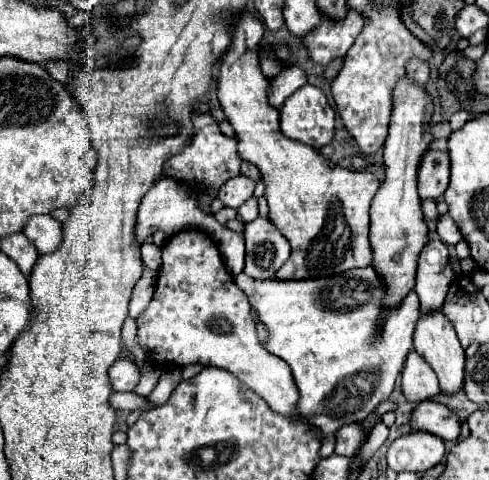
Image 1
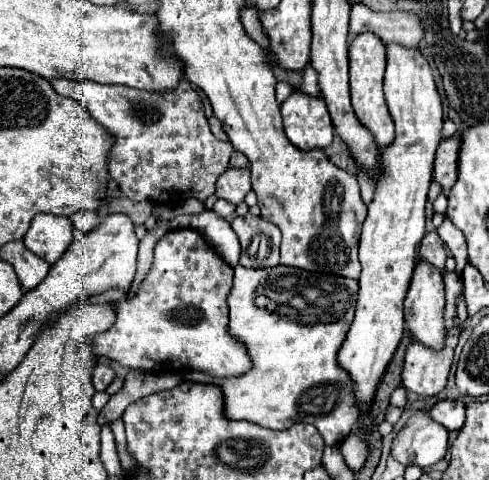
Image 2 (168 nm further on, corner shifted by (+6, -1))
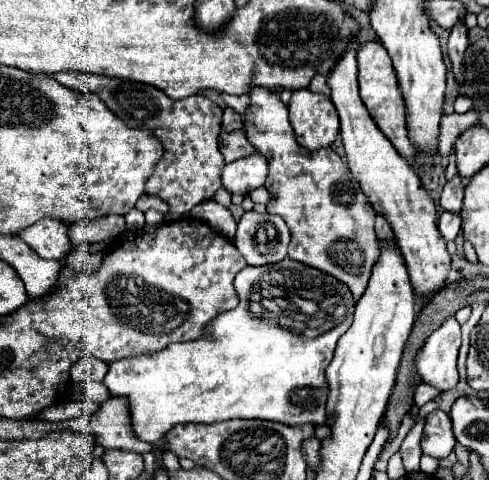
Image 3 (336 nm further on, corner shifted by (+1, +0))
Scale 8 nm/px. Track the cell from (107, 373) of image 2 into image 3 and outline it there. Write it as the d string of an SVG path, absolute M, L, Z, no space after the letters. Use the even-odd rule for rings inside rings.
M88 356L88 358L80 358L70 374L72 374L72 380L74 382L84 382L84 380L96 380L96 382L102 382L104 376L108 372L108 364L94 358L94 356Z

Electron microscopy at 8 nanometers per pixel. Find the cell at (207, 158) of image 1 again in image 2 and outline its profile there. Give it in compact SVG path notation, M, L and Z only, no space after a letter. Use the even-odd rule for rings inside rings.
M53 79L51 85L59 95L81 101L109 129L115 139L109 171L131 201L179 203L191 197L205 201L215 193L215 181L229 167L233 145L219 141L211 133L201 97L187 79L177 89L165 93L141 91L127 85L101 85L95 81Z

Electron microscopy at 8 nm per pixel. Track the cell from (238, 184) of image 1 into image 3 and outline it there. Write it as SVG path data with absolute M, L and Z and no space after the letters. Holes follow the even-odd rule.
M252 154L232 164L226 164L222 172L222 186L230 194L248 196L254 188L260 188L264 184L266 174L268 174L268 166L264 156Z

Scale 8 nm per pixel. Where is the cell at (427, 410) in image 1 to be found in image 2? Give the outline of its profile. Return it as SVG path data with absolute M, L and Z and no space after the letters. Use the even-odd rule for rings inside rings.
M439 401L431 409L431 417L439 421L447 431L459 431L465 423L465 403L463 401Z

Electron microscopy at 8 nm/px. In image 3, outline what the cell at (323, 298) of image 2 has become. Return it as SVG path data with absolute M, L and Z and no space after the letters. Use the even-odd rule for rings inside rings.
M284 258L282 262L278 264L268 264L268 266L246 266L244 270L238 272L236 280L234 280L234 288L238 292L238 298L240 298L240 304L230 310L230 312L222 312L216 316L216 320L212 320L212 324L208 326L208 336L204 336L202 340L192 340L192 342L180 342L180 344L170 344L170 348L162 350L162 352L156 352L152 356L138 356L138 358L126 358L126 360L116 360L110 364L110 370L104 378L104 384L106 388L110 390L112 396L126 396L128 402L130 402L130 416L132 416L132 426L134 426L134 432L140 440L148 442L148 444L156 444L174 424L180 424L180 422L204 422L204 424L210 424L210 422L224 422L224 420L230 420L230 418L260 418L260 420L270 420L270 422L280 422L280 424L286 424L286 426L296 426L296 424L326 424L326 396L328 396L328 384L326 384L326 366L330 364L332 360L332 354L334 354L334 348L336 348L336 340L350 328L352 324L352 314L354 314L354 306L356 306L356 300L350 292L350 288L346 284L342 284L340 280L336 280L334 276L330 274L324 274L320 270L314 270L302 262L296 262L296 260L290 260L290 258ZM268 282L274 282L276 286L292 286L292 310L302 310L302 330L300 332L294 332L290 328L282 328L276 320L272 318L256 318L252 312L250 312L250 296L254 292L254 288L264 288L268 286Z

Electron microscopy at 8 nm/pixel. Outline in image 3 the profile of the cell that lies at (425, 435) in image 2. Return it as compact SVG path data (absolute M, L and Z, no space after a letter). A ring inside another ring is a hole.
M434 410L426 416L424 434L422 434L422 452L432 458L446 458L456 444L456 438L452 434L452 422L450 416L442 410Z

